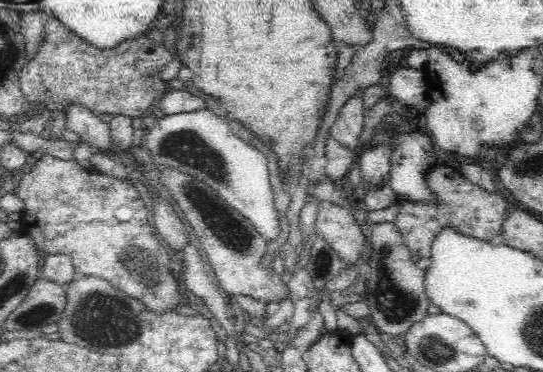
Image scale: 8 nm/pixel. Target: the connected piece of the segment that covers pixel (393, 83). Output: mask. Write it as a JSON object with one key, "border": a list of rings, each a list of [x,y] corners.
{"border":[[[405,67],[393,72],[389,82],[390,96],[402,105],[419,105],[428,98],[429,76],[426,72]]]}

